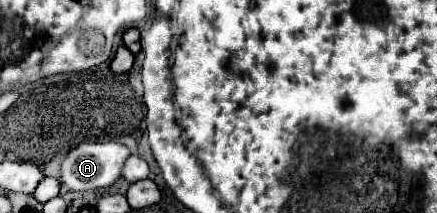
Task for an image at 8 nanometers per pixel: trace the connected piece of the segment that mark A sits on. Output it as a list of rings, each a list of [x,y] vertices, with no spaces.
[[[84,141],[78,147],[74,147],[74,151],[70,151],[62,161],[60,183],[72,191],[110,187],[122,175],[122,167],[128,157],[130,157],[128,147],[118,141]]]

